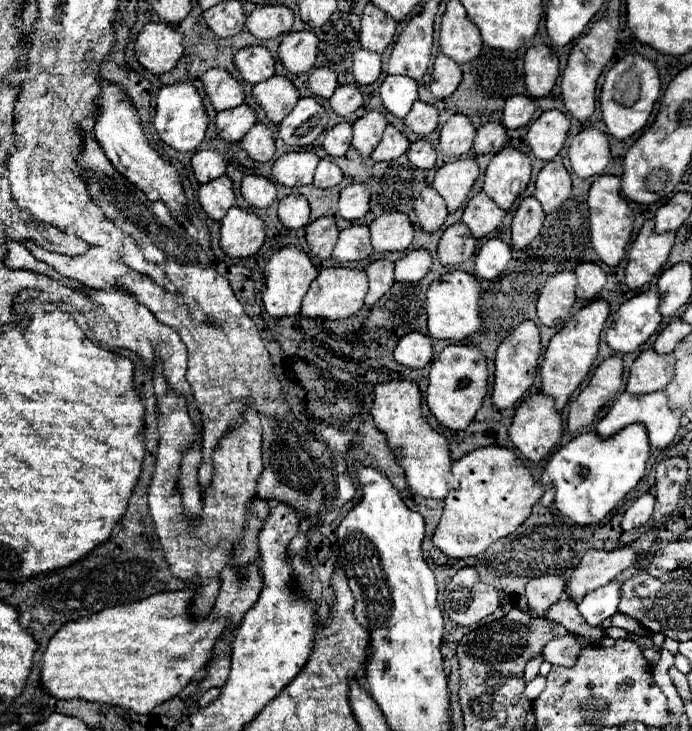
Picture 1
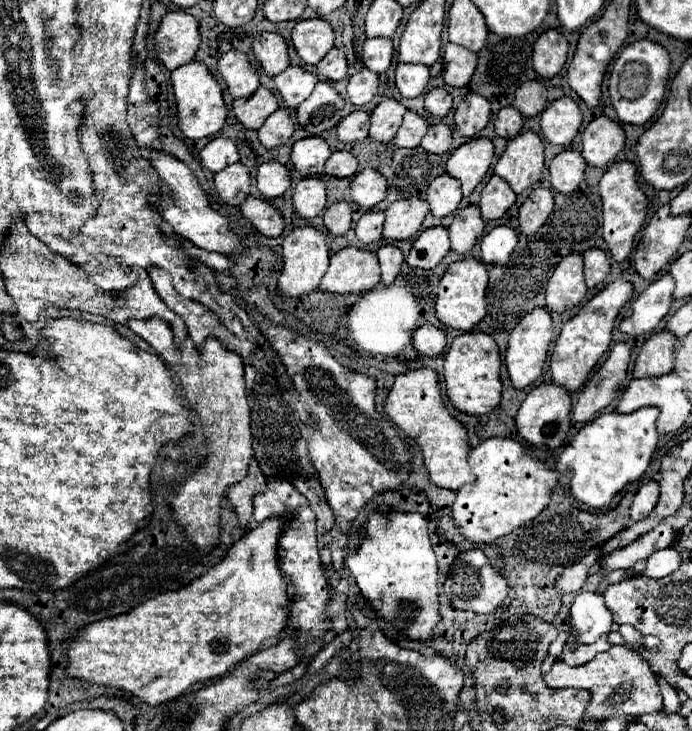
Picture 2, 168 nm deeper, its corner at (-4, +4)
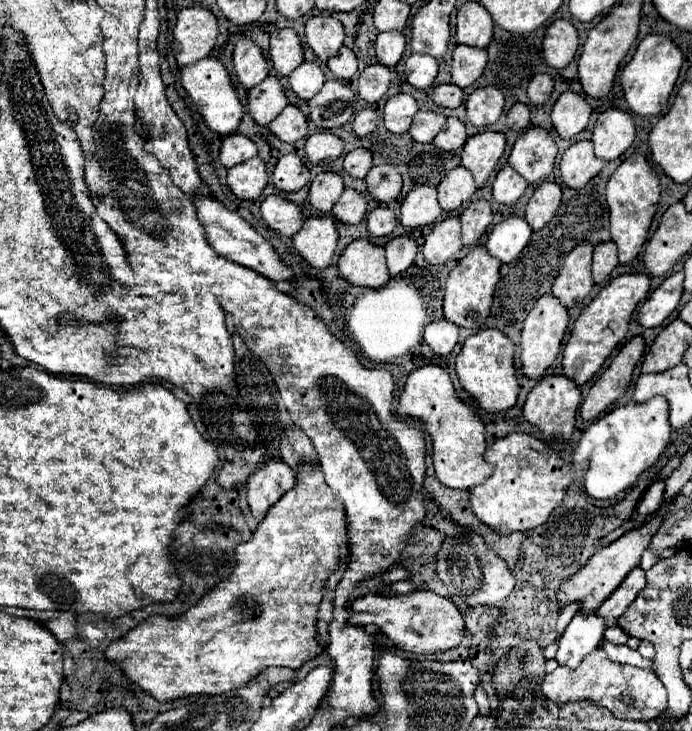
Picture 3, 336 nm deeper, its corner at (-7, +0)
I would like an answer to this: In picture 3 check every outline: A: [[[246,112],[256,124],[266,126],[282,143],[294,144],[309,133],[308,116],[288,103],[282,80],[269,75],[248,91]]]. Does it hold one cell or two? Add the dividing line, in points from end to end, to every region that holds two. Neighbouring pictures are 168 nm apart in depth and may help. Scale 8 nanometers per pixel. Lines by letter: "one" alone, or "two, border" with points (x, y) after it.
A: two, border (288, 103), (278, 115), (266, 126)

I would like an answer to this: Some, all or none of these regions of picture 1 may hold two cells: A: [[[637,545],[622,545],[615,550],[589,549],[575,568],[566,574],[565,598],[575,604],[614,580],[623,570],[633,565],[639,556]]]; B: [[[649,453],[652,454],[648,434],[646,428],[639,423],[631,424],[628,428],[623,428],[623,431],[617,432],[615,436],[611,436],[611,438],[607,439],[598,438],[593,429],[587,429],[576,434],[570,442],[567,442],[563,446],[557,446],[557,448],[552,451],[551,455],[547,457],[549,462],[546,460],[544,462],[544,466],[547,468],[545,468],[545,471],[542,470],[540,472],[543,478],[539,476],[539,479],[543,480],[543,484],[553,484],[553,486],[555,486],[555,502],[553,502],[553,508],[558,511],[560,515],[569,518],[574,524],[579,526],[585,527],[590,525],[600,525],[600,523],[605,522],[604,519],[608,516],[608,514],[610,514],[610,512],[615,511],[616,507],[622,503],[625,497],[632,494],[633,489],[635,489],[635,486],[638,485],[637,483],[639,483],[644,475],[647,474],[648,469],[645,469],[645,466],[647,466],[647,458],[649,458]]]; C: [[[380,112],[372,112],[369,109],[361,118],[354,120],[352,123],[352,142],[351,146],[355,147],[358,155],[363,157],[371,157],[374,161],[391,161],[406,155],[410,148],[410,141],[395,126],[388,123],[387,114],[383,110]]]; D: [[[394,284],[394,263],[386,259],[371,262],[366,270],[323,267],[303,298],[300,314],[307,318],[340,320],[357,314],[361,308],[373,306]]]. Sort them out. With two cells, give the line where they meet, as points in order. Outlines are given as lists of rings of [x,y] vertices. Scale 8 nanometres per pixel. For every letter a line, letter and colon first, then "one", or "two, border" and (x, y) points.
A: one
B: one
C: two, border (388, 123), (380, 140), (370, 156)
D: two, border (366, 270), (367, 290), (363, 298), (364, 304)

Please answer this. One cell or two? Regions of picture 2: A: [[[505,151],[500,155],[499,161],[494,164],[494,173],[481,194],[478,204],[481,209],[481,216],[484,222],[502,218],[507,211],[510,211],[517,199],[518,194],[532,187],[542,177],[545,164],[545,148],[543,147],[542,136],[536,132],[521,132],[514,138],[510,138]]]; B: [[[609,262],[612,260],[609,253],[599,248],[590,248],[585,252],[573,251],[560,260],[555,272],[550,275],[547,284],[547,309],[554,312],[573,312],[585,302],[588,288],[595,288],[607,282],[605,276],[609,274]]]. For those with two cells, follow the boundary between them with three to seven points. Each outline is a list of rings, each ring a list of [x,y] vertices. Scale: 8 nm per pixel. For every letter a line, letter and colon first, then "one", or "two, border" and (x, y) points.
A: two, border (494, 173), (503, 178), (516, 195)
B: two, border (582, 253), (583, 276), (588, 287)

